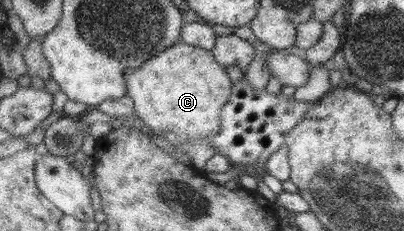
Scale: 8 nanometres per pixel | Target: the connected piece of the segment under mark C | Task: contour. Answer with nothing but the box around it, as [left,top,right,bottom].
[124,41,233,147]

